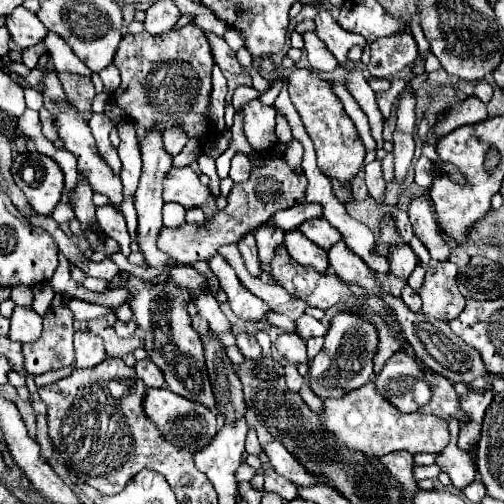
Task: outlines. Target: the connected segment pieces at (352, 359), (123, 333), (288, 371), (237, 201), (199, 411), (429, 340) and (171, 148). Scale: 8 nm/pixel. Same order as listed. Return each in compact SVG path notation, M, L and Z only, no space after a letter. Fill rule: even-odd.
M340 311L334 315L324 337L322 351L310 363L310 389L318 397L342 397L374 379L374 353L378 349L378 329L364 315Z
M118 320L114 324L114 329L117 335L121 338L128 338L132 336L136 328L137 328L137 324L134 320L130 320L129 322L122 322Z
M286 365L284 367L284 377L286 377L286 387L290 391L298 391L302 385L302 377L296 371L296 365Z
M276 147L254 151L254 155L248 155L252 173L248 181L234 185L230 195L228 195L228 207L224 211L218 211L214 219L208 219L206 225L190 225L184 223L178 229L166 229L162 227L160 237L158 237L158 249L168 253L174 261L178 263L194 263L208 259L210 255L216 253L220 245L226 243L238 243L240 237L262 223L266 223L276 211L288 209L290 205L300 205L306 197L306 187L308 179L304 173L294 171L286 159L276 151Z
M166 387L146 391L144 413L172 445L178 445L180 449L190 449L190 453L196 453L198 449L204 449L206 445L210 445L210 441L214 439L214 433L218 431L216 415L210 413L210 409L206 409L204 405L198 405L196 401L178 397Z
M386 297L386 301L394 309L400 325L404 329L404 337L410 343L410 347L414 349L416 359L422 361L428 369L432 369L434 373L438 373L442 377L448 377L448 381L452 381L452 383L462 381L464 385L470 385L474 379L488 375L484 369L484 363L480 359L480 353L474 347L466 345L462 339L458 339L446 321L432 319L424 313L414 313L414 311L406 309L404 301L398 297Z
M178 127L166 129L164 135L162 135L162 143L166 147L166 153L170 153L170 157L176 157L182 151L182 147L186 145L186 141L188 141L186 133L182 129L178 129Z

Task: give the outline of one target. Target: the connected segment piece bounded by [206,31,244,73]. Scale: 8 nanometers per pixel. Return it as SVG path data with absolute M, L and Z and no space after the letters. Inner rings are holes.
M206 33L206 39L210 43L212 49L212 57L214 63L222 69L222 71L230 71L230 73L244 73L236 61L236 53L226 45L226 41L222 37L218 37L216 33Z

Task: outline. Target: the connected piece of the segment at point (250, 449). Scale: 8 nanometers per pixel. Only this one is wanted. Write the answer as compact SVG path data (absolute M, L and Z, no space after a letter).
M250 427L248 437L246 437L246 453L256 455L256 457L262 453L262 447L260 447L260 443L258 443L258 439L256 439L256 431L254 431L254 427Z

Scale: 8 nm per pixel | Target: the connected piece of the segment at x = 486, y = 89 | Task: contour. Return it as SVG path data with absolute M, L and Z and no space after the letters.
M480 81L476 87L474 87L474 97L478 97L482 103L488 103L492 99L492 87L486 83L486 81Z

